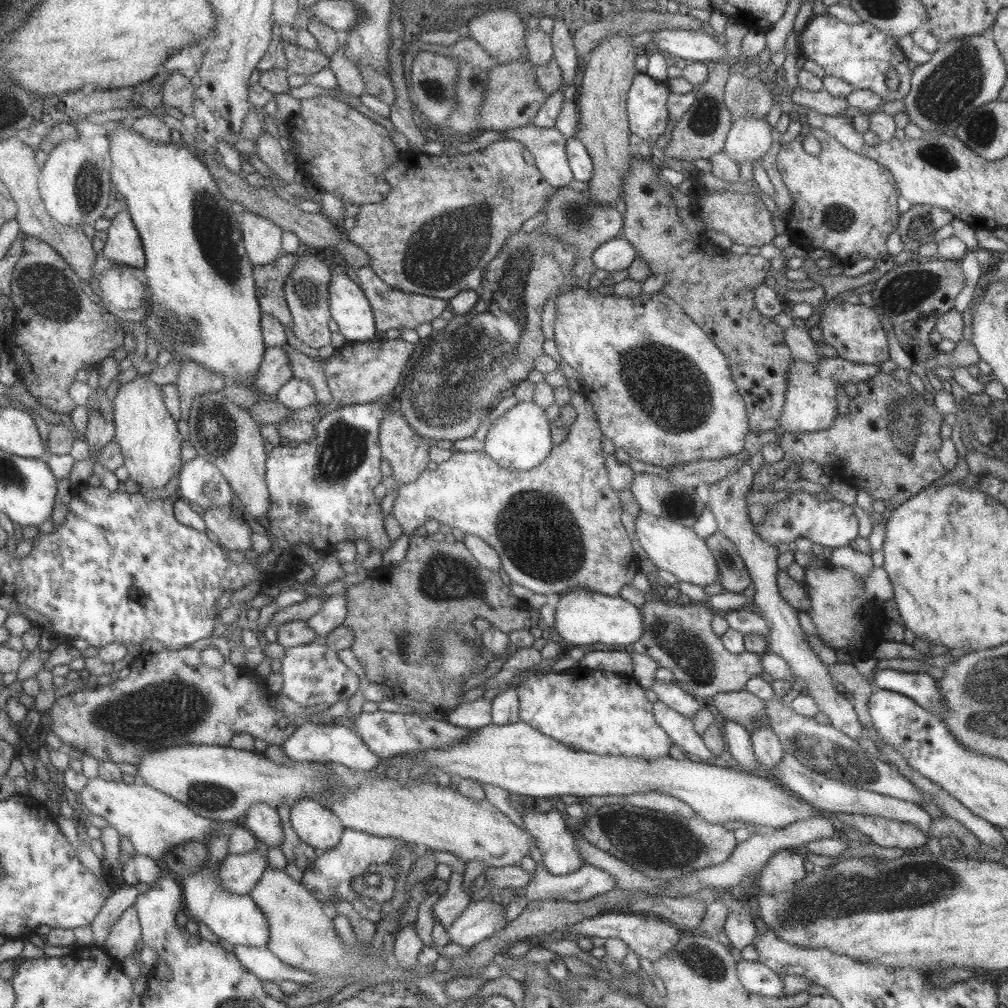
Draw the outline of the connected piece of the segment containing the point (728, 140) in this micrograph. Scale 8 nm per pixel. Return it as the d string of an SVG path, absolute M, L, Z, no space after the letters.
M749 116L744 118L736 118L732 121L729 131L724 140L722 154L735 164L741 162L753 162L762 157L771 146L773 140L771 139L771 127L765 120L766 116Z

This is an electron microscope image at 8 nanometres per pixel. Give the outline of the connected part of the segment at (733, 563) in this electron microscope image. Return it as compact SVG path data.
M717 530L704 541L713 555L718 572L718 583L723 590L733 593L741 593L745 590L752 580L731 540Z

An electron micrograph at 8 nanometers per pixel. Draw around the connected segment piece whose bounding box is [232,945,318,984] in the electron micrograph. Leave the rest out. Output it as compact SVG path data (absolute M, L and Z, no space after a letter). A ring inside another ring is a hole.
M233 945L232 954L249 971L261 980L279 984L282 980L309 984L318 979L317 975L293 968L281 962L264 946Z

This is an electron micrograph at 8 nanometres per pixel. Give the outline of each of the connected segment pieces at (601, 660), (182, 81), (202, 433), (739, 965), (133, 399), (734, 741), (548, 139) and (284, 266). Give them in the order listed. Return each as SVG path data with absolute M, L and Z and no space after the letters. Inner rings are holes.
M591 650L578 661L581 669L595 669L631 676L632 667L629 653L625 651Z
M181 72L170 74L165 84L162 84L163 106L173 106L173 108L177 108L184 116L192 115L194 89L189 83L189 79L184 77Z
M222 390L201 394L191 400L189 406L188 441L195 448L196 455L213 464L232 492L238 496L241 506L252 518L266 516L269 497L265 483L264 439L258 424L245 412L223 396Z
M736 961L736 973L741 986L750 993L763 996L781 997L783 981L761 961Z
M137 375L130 382L118 387L117 394L112 402L114 420L114 439L119 445L123 456L123 467L127 470L128 478L135 482L144 493L165 486L174 474L181 469L181 435L175 427L176 420L168 414L163 404L161 387L149 382L145 375Z
M724 719L721 731L727 742L727 750L738 762L737 767L749 773L757 773L756 766L754 766L757 760L752 751L750 734L745 728L732 720Z
M523 126L515 129L505 130L505 138L500 139L513 139L518 140L524 148L526 148L532 157L534 158L535 166L538 168L538 171L541 173L541 176L546 180L546 183L549 186L554 187L555 189L561 188L569 184L572 178L572 172L568 165L567 153L565 152L564 142L567 138L563 137L563 134L559 133L557 129L553 128L538 128L534 126Z
M305 250L295 254L279 255L269 264L252 265L255 298L259 308L290 329L293 321L284 299L283 283L301 255L305 255Z

